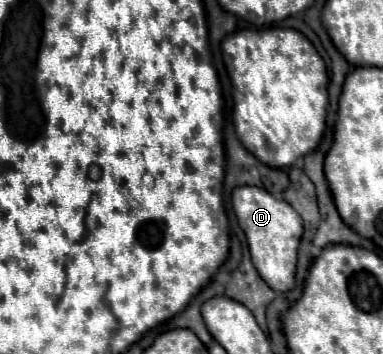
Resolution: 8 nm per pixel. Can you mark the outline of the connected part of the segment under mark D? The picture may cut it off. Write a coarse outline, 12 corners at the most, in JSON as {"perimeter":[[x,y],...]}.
{"perimeter":[[235,187],[251,261],[275,291],[295,287],[303,235],[295,209]]}

